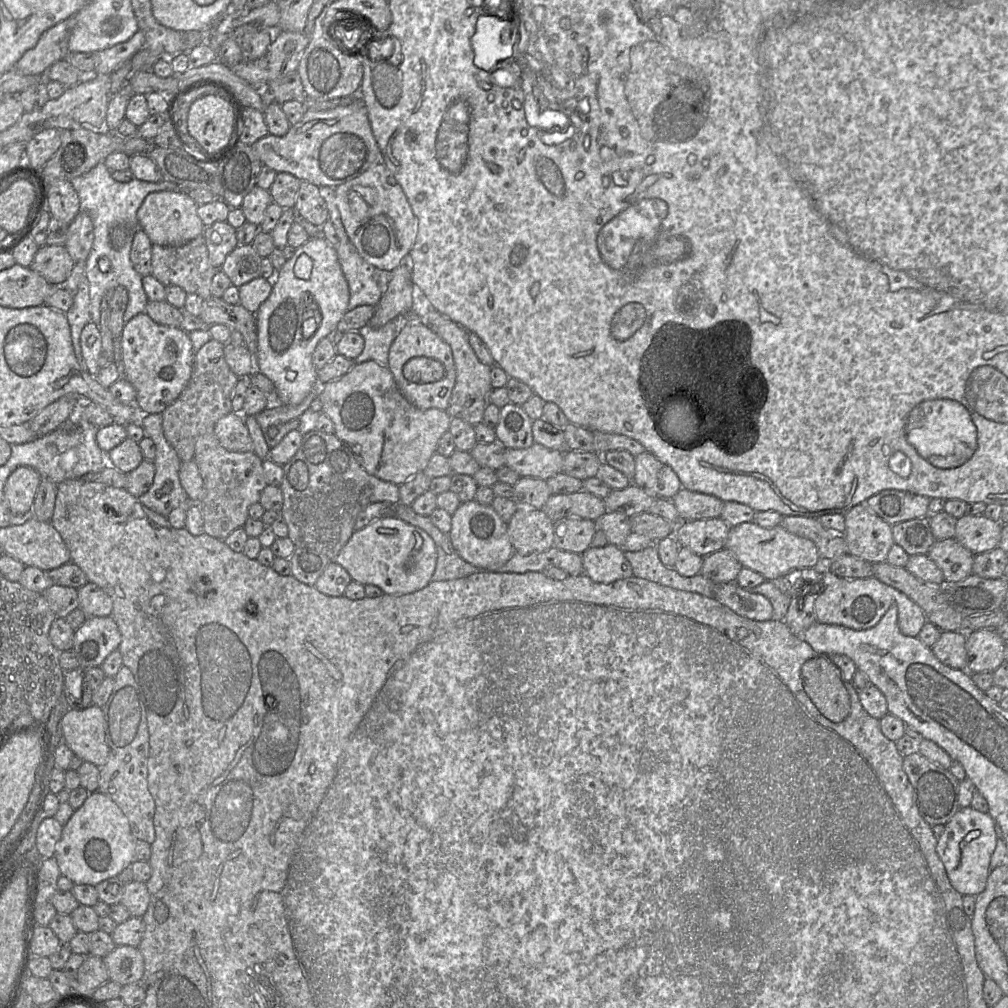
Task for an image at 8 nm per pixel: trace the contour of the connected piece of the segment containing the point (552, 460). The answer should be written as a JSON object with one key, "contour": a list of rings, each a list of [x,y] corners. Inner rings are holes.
{"contour":[[[534,442],[528,448],[507,448],[505,451],[505,465],[518,473],[520,477],[546,480],[562,473],[564,452],[549,449]]]}

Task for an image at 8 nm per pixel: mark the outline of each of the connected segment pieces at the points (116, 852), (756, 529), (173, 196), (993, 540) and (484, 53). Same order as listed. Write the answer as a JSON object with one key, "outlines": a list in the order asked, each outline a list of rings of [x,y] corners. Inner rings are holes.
{"outlines":[[[[95,791],[89,794],[84,804],[74,811],[63,826],[53,857],[57,861],[61,875],[74,884],[96,886],[104,880],[116,877],[137,861],[136,841],[128,819],[121,809],[108,796]]],[[[744,522],[731,527],[725,548],[736,556],[743,567],[756,571],[767,581],[775,580],[795,569],[817,567],[821,562],[818,549],[810,539],[792,534],[781,526],[764,528],[754,522]]],[[[159,191],[148,194],[137,211],[137,219],[153,244],[178,247],[203,234],[204,224],[188,192]]],[[[983,514],[964,515],[957,519],[954,538],[976,555],[997,548],[1001,532],[1002,524]]],[[[494,16],[477,19],[476,30],[471,38],[476,67],[492,71],[499,62],[513,56],[513,39],[509,33],[509,23]]]]}

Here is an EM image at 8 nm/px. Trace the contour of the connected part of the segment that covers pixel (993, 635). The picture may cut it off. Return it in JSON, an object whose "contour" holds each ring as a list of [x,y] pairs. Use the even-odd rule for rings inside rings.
{"contour":[[[980,629],[966,634],[967,672],[993,673],[1002,665],[1006,642],[995,629]]]}

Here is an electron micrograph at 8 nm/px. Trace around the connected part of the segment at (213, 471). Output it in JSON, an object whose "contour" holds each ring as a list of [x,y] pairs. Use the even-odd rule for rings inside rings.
{"contour":[[[211,432],[197,439],[194,461],[204,485],[204,498],[198,503],[204,521],[204,531],[212,537],[224,540],[235,529],[243,528],[249,518],[249,507],[259,503],[261,493],[268,485],[263,470],[263,460],[253,451],[226,450]]]}

